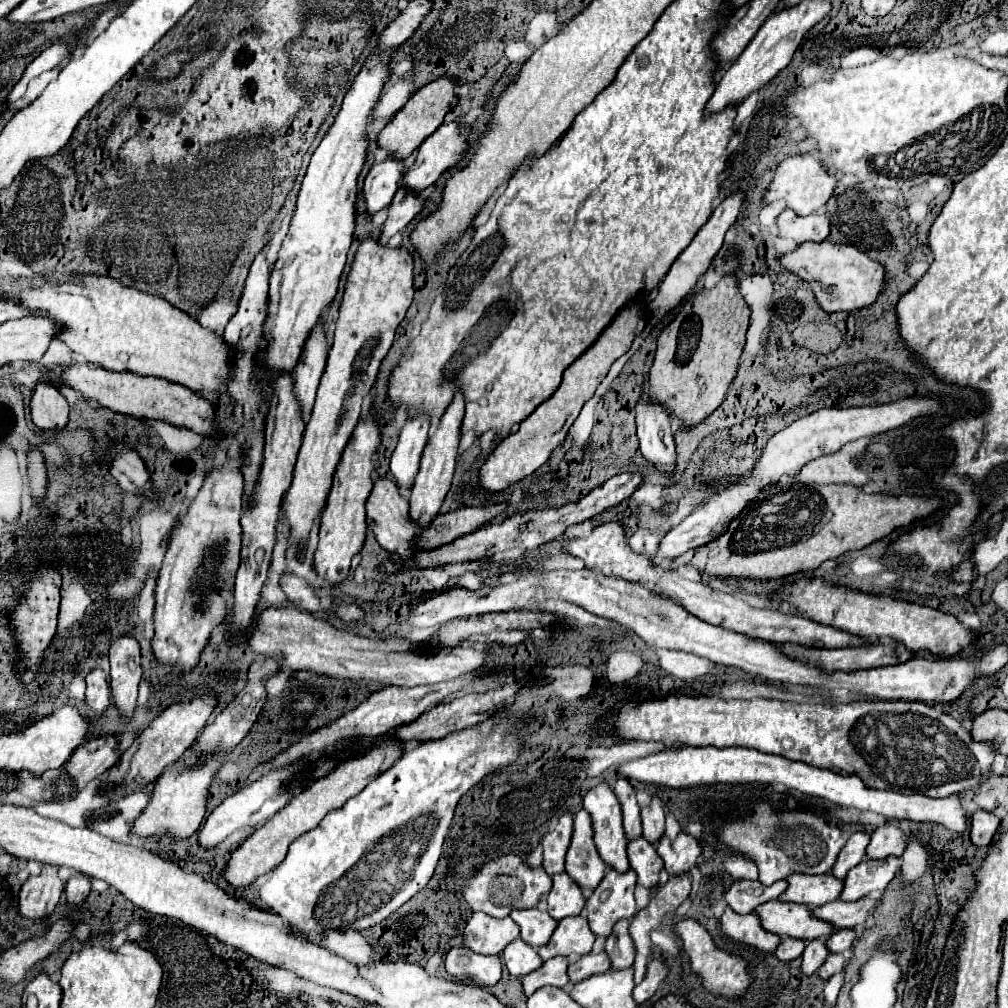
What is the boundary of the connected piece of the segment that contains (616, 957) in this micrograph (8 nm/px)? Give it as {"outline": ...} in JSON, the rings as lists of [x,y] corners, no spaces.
{"outline":[[[622,918],[614,924],[612,936],[604,942],[604,952],[608,952],[608,958],[612,960],[612,970],[624,970],[634,964],[634,944],[628,934],[628,920]]]}

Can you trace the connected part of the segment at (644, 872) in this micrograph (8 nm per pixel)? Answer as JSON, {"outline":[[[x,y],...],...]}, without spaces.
{"outline":[[[644,836],[630,840],[628,860],[630,860],[630,868],[636,870],[640,884],[644,884],[646,888],[654,888],[658,884],[658,872],[664,866],[664,862],[658,856],[656,848],[648,844],[648,840],[644,840]]]}

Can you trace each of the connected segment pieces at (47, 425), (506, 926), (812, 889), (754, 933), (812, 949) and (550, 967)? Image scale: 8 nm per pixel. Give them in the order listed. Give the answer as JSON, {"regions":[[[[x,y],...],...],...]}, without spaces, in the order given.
{"regions":[[[[46,380],[36,384],[30,410],[32,422],[40,430],[60,430],[68,424],[68,404],[54,386],[46,384]]],[[[474,912],[464,930],[464,946],[472,948],[478,954],[496,956],[500,954],[512,940],[518,938],[518,926],[512,918],[496,920],[488,914]]],[[[794,874],[788,876],[788,890],[780,896],[786,902],[798,902],[808,906],[824,906],[836,900],[844,888],[844,882],[834,874]]],[[[726,908],[722,918],[722,932],[736,942],[744,942],[764,952],[774,952],[780,944],[780,938],[772,932],[760,928],[760,918],[756,914],[736,914],[732,908]]],[[[812,940],[802,954],[802,972],[804,974],[814,974],[824,964],[828,954],[830,952],[828,952],[824,940]]],[[[564,956],[550,958],[536,972],[530,972],[528,976],[522,978],[524,994],[526,996],[532,996],[542,986],[558,986],[558,988],[564,988],[568,984],[566,968],[568,968],[568,958],[564,958]]]]}

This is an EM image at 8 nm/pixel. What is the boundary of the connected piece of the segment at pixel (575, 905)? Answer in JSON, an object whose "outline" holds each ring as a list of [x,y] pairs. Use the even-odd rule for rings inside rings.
{"outline":[[[566,872],[552,876],[552,890],[548,894],[548,914],[554,920],[562,920],[566,916],[578,916],[586,904],[580,888],[576,882],[572,882]]]}

